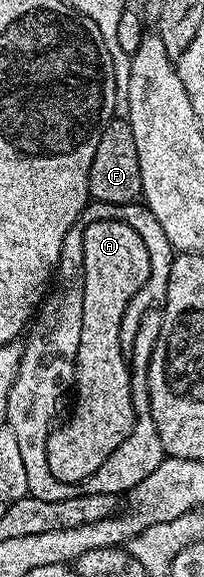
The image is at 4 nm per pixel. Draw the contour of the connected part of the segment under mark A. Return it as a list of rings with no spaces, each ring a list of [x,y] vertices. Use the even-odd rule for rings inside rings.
[[[92,221],[90,225],[85,226],[81,268],[83,270],[81,282],[83,327],[79,331],[77,369],[73,372],[77,398],[73,401],[73,414],[62,425],[60,422],[45,441],[45,458],[51,475],[55,475],[57,481],[68,485],[80,485],[92,473],[99,471],[99,467],[107,463],[107,455],[111,455],[111,451],[115,451],[115,447],[119,447],[119,443],[123,443],[123,439],[133,430],[137,412],[133,409],[131,366],[121,340],[121,324],[130,299],[147,283],[151,271],[151,259],[135,227],[122,221]]]

